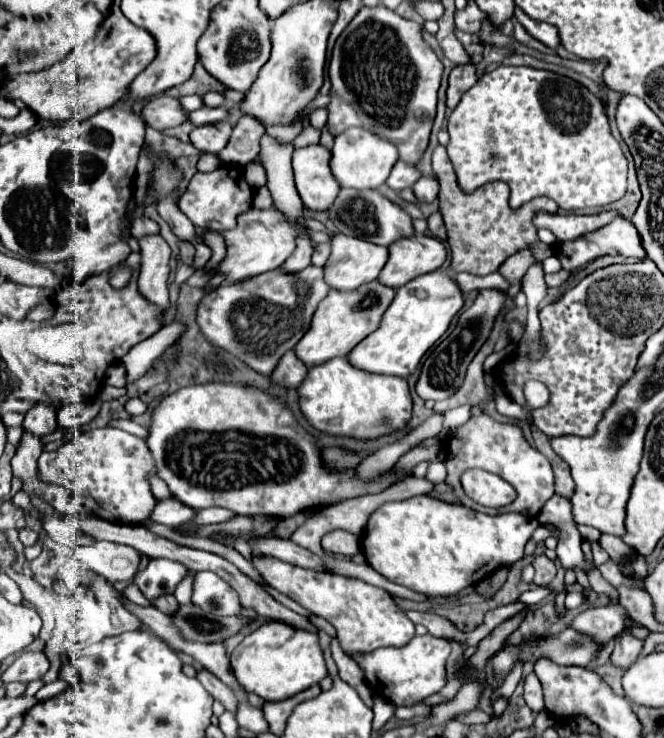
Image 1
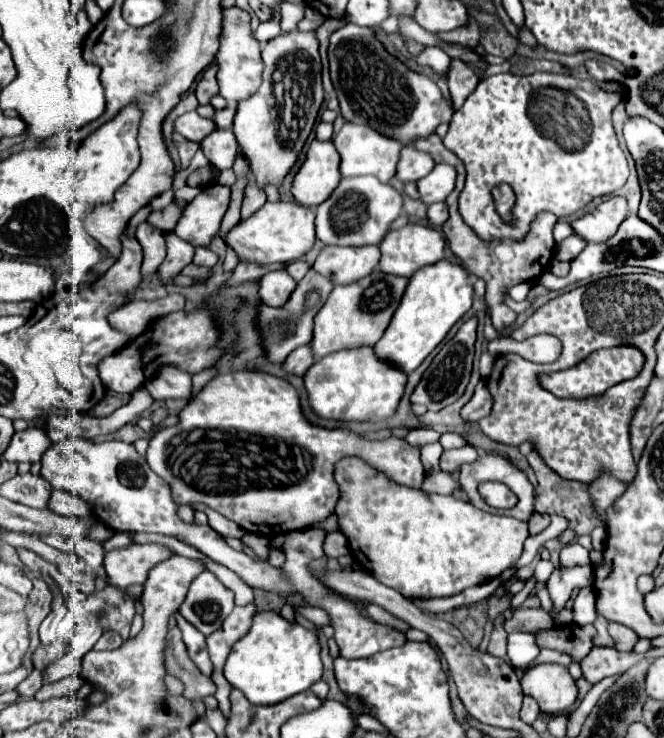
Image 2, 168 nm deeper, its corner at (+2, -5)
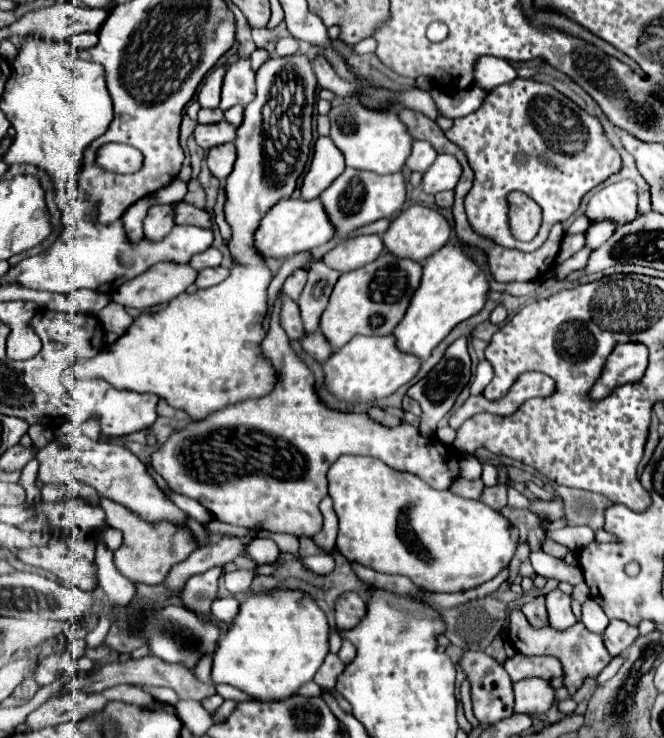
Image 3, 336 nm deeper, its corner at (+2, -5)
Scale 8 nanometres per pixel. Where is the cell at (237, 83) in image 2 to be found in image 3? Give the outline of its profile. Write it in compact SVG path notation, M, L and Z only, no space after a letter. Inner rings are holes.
M242 57L234 65L230 65L222 83L220 109L226 111L234 105L248 105L256 95L254 81L256 81L256 71L252 69L250 57Z

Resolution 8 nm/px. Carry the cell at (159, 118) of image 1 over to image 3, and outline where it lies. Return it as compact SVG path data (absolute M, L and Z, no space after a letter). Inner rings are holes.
M226 121L212 123L212 125L198 123L194 129L194 139L202 149L210 149L210 147L234 141L234 137L236 137L236 127L232 127Z

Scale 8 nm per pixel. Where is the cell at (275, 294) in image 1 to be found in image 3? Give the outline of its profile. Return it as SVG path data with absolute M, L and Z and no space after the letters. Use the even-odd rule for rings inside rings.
M322 261L310 263L306 271L308 271L308 283L306 283L306 287L298 299L300 315L304 321L304 337L318 331L320 315L326 309L332 287L340 277L338 271L326 267Z

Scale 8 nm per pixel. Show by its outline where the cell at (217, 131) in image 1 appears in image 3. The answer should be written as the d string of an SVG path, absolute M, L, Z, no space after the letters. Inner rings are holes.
M224 143L216 145L208 151L208 169L212 171L214 177L224 181L232 173L232 163L236 161L236 149L234 143Z

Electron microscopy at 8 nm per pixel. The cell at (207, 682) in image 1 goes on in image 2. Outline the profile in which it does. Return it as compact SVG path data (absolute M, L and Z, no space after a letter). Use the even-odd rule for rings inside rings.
M172 627L166 635L166 649L164 649L164 667L168 675L174 675L184 683L184 697L186 699L202 699L216 691L216 685L210 677L206 677L188 657L186 645L182 641L182 633L178 627Z

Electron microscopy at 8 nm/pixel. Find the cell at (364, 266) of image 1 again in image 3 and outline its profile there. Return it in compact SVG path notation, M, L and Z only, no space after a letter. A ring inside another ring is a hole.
M360 235L344 243L338 243L322 257L322 263L340 273L348 273L372 263L382 253L382 249L384 243L380 235Z

